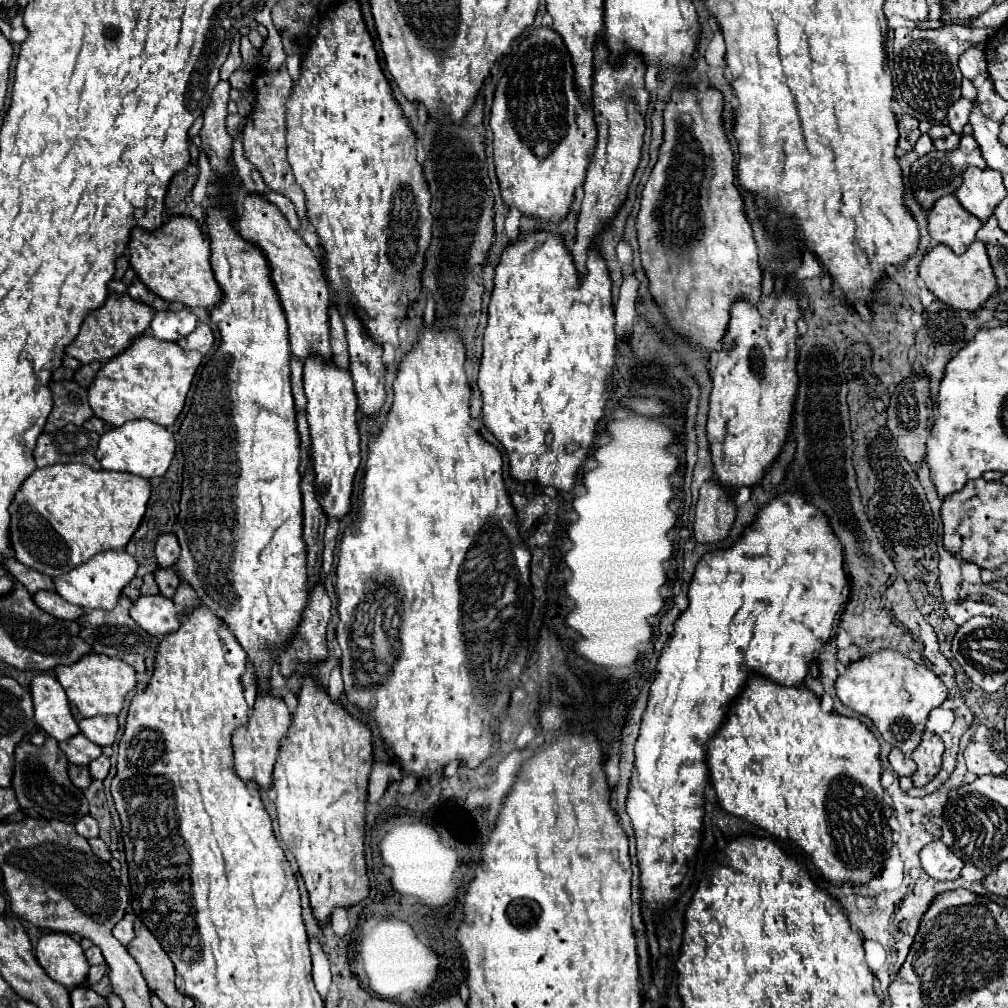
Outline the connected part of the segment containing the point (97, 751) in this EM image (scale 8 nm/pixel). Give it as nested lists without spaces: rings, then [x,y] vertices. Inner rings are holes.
[[[78,733],[78,737],[70,737],[68,741],[62,741],[58,745],[64,751],[64,755],[68,757],[68,761],[74,765],[88,765],[92,759],[102,755],[102,749],[96,743],[92,743],[90,739],[86,739],[82,733]]]

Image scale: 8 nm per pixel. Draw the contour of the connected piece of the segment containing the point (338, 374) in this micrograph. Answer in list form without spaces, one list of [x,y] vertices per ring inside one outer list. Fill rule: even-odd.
[[[308,357],[304,361],[304,393],[308,399],[306,417],[312,441],[312,467],[314,489],[322,511],[332,519],[342,519],[350,511],[350,495],[354,475],[360,465],[360,437],[356,423],[356,393],[352,377],[346,369],[336,367],[332,361]]]

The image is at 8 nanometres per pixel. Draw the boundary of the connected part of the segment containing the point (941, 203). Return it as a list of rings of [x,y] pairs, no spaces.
[[[944,195],[940,197],[934,207],[928,211],[928,231],[930,231],[930,237],[936,241],[936,243],[944,243],[948,245],[950,249],[954,249],[956,255],[962,255],[968,245],[976,239],[976,231],[982,227],[980,219],[978,217],[972,217],[962,205],[960,201],[956,201],[956,195]]]

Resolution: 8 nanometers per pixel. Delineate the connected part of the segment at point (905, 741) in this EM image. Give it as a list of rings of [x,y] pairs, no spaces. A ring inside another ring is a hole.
[[[884,649],[848,665],[836,681],[836,695],[844,707],[866,715],[884,741],[902,753],[912,753],[920,745],[928,713],[944,703],[948,689],[928,667],[914,663],[898,651]]]

